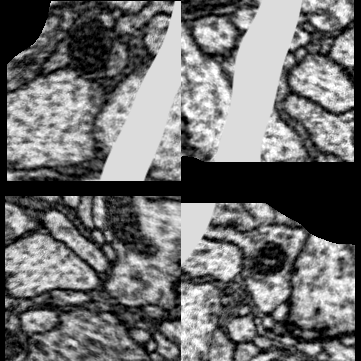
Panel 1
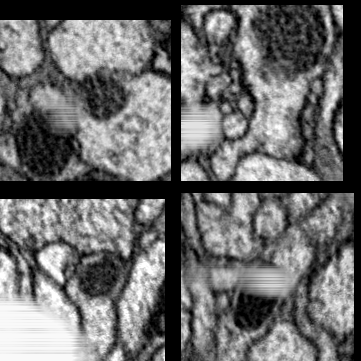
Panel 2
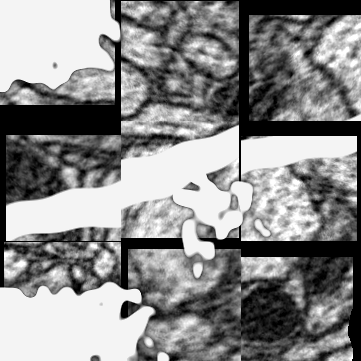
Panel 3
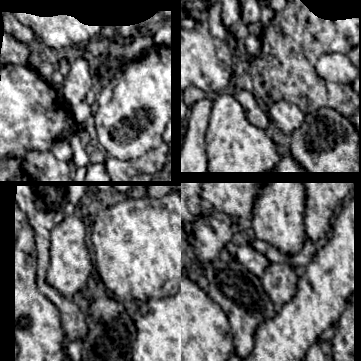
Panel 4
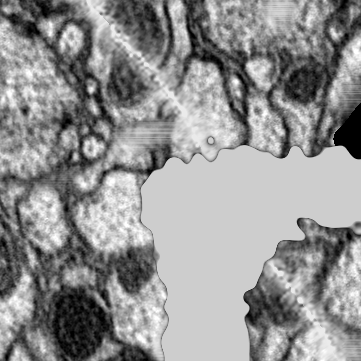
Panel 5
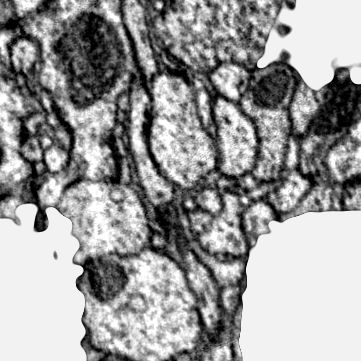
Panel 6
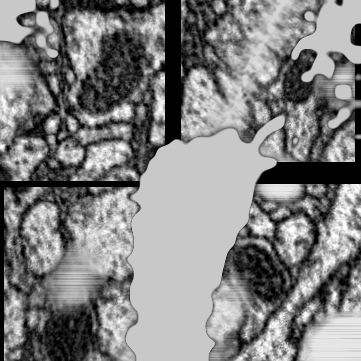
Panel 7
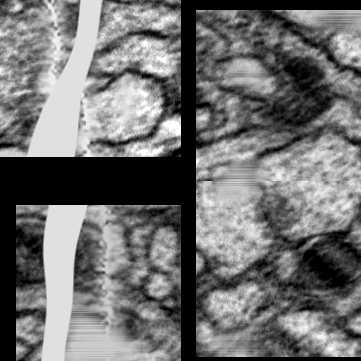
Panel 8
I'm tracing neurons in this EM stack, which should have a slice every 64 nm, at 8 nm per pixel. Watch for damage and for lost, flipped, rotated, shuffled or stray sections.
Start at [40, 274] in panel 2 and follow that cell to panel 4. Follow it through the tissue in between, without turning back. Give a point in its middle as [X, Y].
[278, 216]

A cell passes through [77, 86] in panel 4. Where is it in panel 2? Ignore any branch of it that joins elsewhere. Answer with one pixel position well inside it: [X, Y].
[218, 24]

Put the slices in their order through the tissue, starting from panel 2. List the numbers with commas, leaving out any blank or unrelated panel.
2, 6, 5, 8, 3, 7, 1, 4

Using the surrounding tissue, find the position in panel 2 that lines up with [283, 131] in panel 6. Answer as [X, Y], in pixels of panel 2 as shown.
[110, 326]

